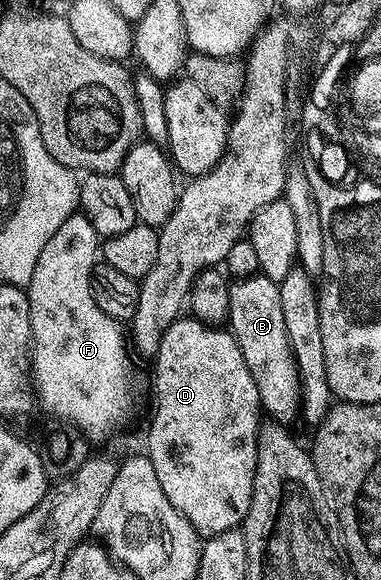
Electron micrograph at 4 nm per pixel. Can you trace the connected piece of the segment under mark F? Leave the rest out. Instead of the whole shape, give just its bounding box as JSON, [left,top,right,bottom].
[25,214,135,442]

